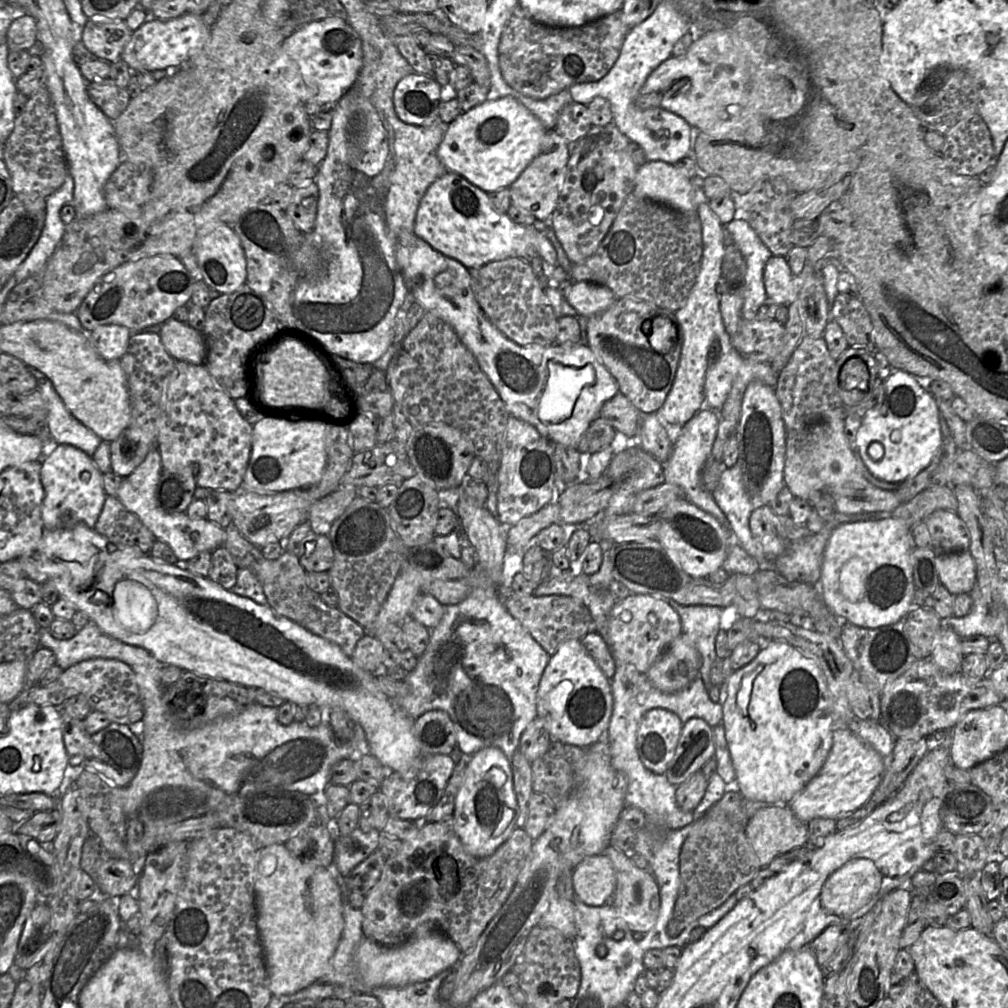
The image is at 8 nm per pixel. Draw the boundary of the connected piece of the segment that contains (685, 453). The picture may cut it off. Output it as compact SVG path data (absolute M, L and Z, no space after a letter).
M708 407L701 408L689 421L682 425L680 434L672 446L668 460L663 464L664 482L679 486L684 497L695 506L727 525L725 516L718 507L710 492L701 483L701 471L711 455L713 443L719 426L718 412Z

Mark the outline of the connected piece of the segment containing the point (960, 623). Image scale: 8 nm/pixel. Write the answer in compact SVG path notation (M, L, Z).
M977 583L970 592L973 600L971 611L964 617L949 617L941 619L942 627L948 627L959 637L983 635L996 639L997 622L991 616L986 599L982 596Z

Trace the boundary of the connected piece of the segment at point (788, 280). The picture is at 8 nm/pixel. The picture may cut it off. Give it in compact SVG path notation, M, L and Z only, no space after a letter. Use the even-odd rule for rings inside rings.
M772 255L765 264L763 280L769 301L782 306L795 300L796 278L786 257Z

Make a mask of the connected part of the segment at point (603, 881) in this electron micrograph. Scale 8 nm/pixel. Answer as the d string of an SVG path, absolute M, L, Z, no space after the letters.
M606 855L588 856L573 870L573 891L586 905L612 904L616 872Z

